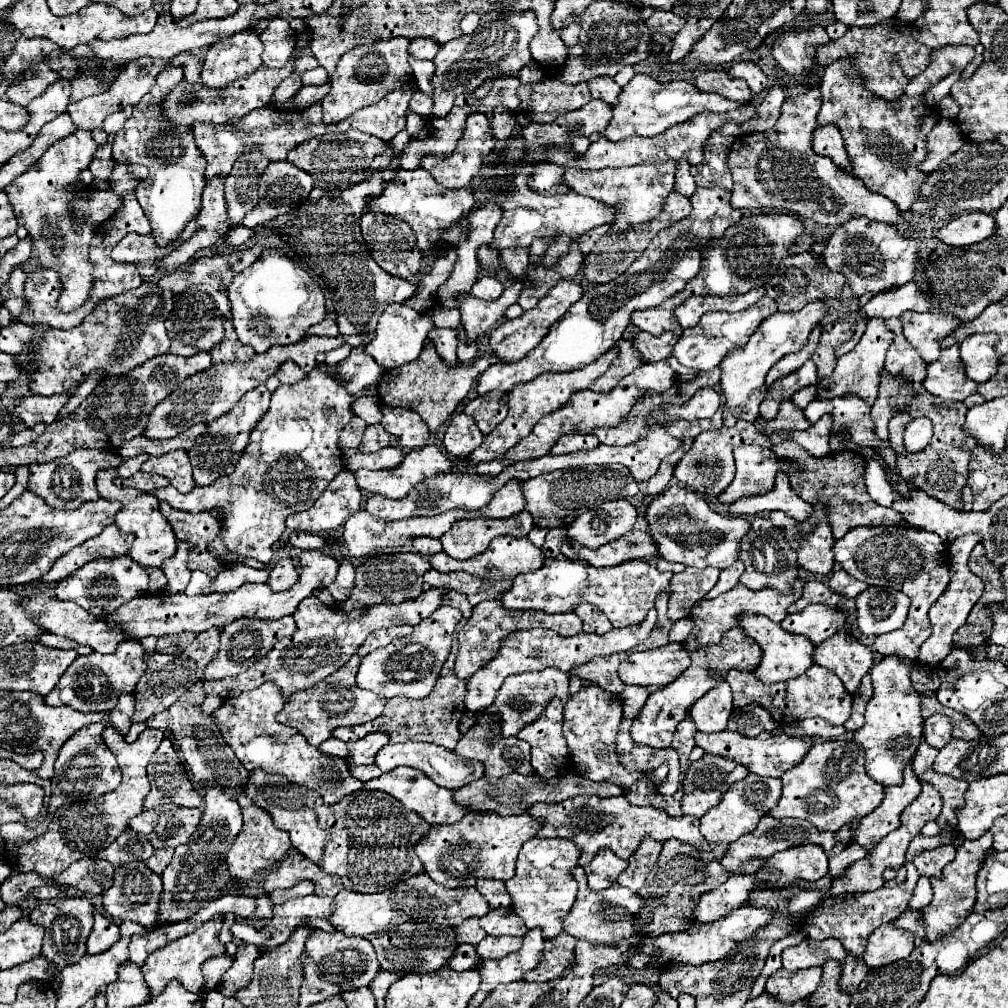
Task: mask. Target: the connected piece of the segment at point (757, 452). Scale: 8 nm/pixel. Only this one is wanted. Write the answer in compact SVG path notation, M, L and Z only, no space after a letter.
M736 447L736 477L734 481L720 493L722 503L732 503L740 497L768 493L774 485L776 471L787 465L789 468L796 468L793 463L786 463L780 457L774 457L770 449L762 447Z

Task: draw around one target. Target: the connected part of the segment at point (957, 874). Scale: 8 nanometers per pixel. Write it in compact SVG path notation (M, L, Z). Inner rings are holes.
M984 833L980 839L976 841L964 841L958 849L956 849L956 859L950 861L942 873L942 877L932 877L932 903L926 905L924 909L920 909L920 917L922 917L922 925L926 929L926 937L924 941L938 941L942 939L946 933L952 933L970 913L972 913L972 905L976 901L976 873L982 865L982 861L986 859L986 851L992 847L992 833Z

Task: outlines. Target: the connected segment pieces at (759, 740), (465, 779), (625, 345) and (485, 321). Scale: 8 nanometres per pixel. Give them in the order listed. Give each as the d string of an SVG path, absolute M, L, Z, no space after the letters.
M722 731L722 733L696 733L694 735L696 745L702 747L706 753L714 753L714 755L724 755L730 759L736 759L740 765L746 765L752 773L760 775L760 777L782 777L788 769L792 769L794 765L798 765L804 755L810 751L812 747L812 737L790 737L790 735L774 735L774 733L760 733L758 737L744 737L740 733L732 733L732 731Z
M406 741L406 743L388 743L384 749L380 749L380 753L376 755L376 765L382 771L392 771L394 767L406 765L406 767L414 767L418 771L422 771L424 775L428 775L436 785L446 787L446 789L460 789L476 779L480 779L484 775L484 767L478 761L470 761L464 757L458 757L454 751L450 749L442 749L440 745L432 745L432 743L416 743L416 741Z
M618 341L620 347L620 355L612 361L610 369L598 377L590 389L598 391L598 393L610 393L610 389L614 389L614 385L618 385L618 381L622 377L626 377L628 373L634 373L634 369L638 369L638 365L644 365L642 355L638 353L638 349L634 349L632 341Z
M520 281L510 283L498 301L480 301L472 295L458 299L458 309L462 313L462 325L466 329L468 339L478 339L492 325L504 319L504 311L514 305L522 293L524 285Z

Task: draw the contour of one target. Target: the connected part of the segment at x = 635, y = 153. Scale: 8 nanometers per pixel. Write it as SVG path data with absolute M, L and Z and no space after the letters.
M698 113L692 119L688 119L680 125L674 125L670 131L664 131L662 135L656 135L656 137L638 137L638 135L634 135L634 137L626 137L626 139L616 141L616 143L600 137L580 157L574 157L572 153L568 153L564 149L546 149L542 155L544 155L544 161L550 161L550 163L556 163L556 165L562 165L562 167L576 167L576 169L624 167L624 165L638 165L642 161L668 161L668 159L676 159L676 161L684 159L690 165L698 165L698 163L702 163L704 145L708 141L708 137L712 135L712 131L720 129L728 121L730 121L728 113Z

